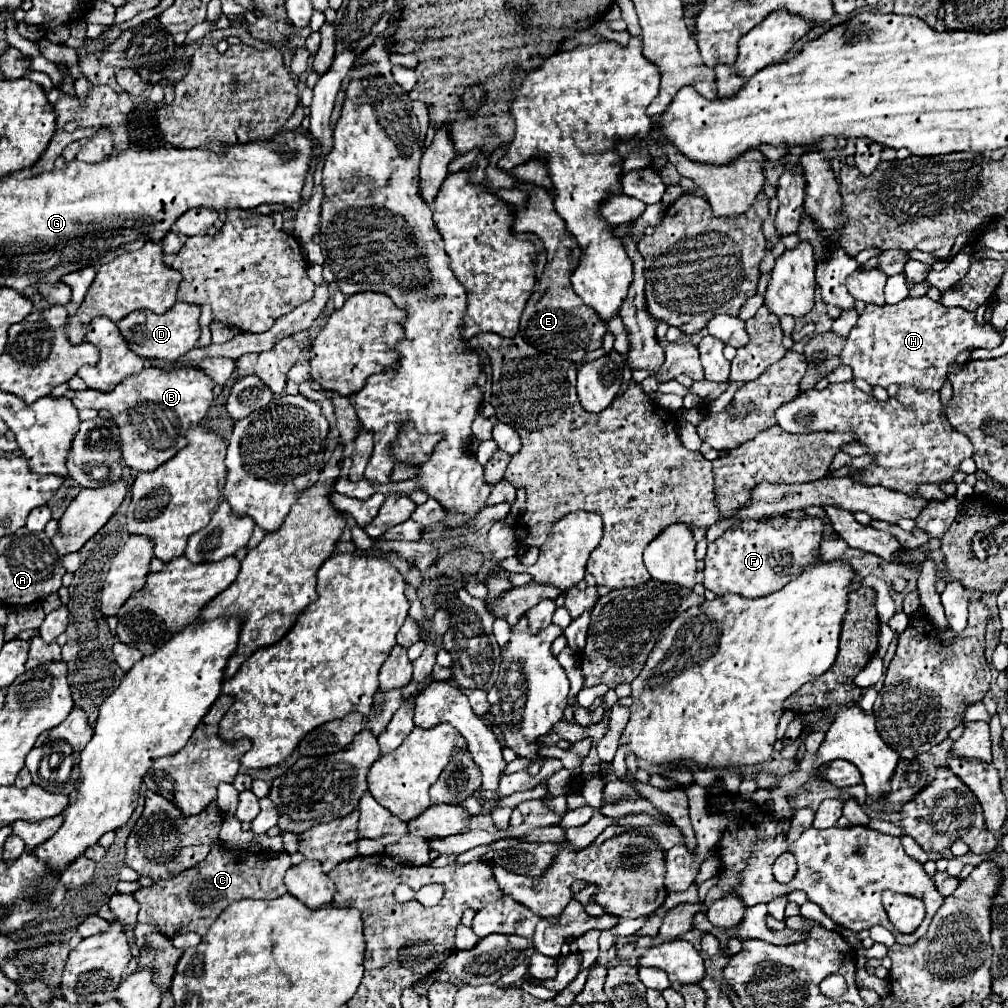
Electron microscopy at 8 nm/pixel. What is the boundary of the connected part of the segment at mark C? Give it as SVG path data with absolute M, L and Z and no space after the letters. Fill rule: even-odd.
M215 844L211 848L211 854L191 870L133 892L135 900L139 902L137 920L143 924L155 924L157 930L169 938L185 932L197 932L203 936L231 902L243 898L269 900L283 896L287 892L283 876L289 866L291 856L287 852L261 850L257 854L251 854L245 850L231 850Z

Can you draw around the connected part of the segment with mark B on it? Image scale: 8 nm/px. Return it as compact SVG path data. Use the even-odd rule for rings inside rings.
M149 366L143 372L125 378L111 392L83 390L77 392L73 404L77 410L81 408L105 408L111 418L119 426L121 438L121 454L125 466L137 472L151 472L159 468L163 462L173 458L185 444L185 434L189 428L197 426L211 402L213 402L213 380L203 370L179 368L179 370L163 370Z

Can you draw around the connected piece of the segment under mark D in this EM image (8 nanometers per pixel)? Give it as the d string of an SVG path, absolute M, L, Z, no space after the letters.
M175 302L173 310L167 310L165 314L155 314L149 310L137 310L127 314L117 322L117 328L121 330L121 336L129 344L129 348L143 358L161 358L161 360L177 360L185 352L197 346L199 340L199 306L187 304L187 302Z

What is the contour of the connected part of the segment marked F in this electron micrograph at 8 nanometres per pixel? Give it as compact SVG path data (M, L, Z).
M807 516L805 520L793 520L793 518L771 518L771 520L759 520L759 522L743 522L743 524L757 524L755 530L728 529L720 538L710 543L704 558L704 587L717 596L723 594L739 594L745 598L759 598L767 596L771 592L781 590L787 582L797 578L807 566L815 564L819 558L819 542L823 532L823 522L819 518Z

